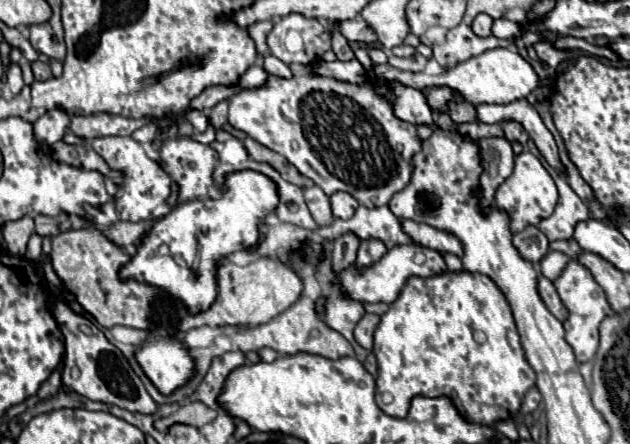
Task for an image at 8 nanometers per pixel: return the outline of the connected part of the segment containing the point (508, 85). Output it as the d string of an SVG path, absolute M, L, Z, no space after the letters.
M495 48L495 50L487 50L479 56L473 56L471 60L465 60L463 64L457 64L455 68L447 70L441 76L427 76L425 72L419 74L411 74L411 72L401 72L401 70L393 70L389 66L377 66L377 70L381 74L387 74L389 78L407 82L411 86L417 88L427 88L427 86L449 86L457 92L461 92L461 96L471 102L471 104L507 104L519 98L527 98L537 86L539 86L539 76L537 72L531 68L531 64L517 52L507 50L507 48Z

